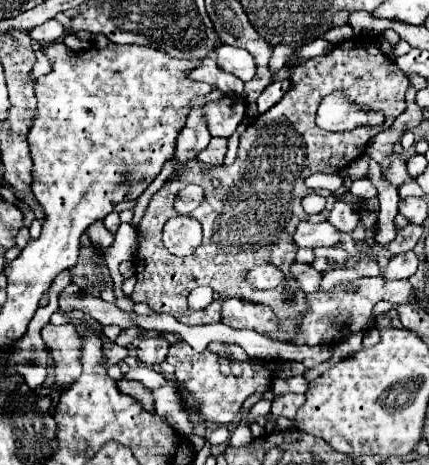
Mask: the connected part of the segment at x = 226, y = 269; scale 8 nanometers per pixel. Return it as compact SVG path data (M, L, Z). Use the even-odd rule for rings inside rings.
M370 38L362 40L344 40L336 44L328 54L312 58L292 70L292 88L286 96L268 112L260 114L256 122L252 122L240 134L238 158L232 166L216 166L208 174L202 172L198 160L190 160L176 180L166 182L154 198L138 226L138 256L134 260L136 268L136 286L132 292L134 302L144 302L156 312L164 312L174 316L178 322L192 324L214 324L220 322L222 302L228 298L240 298L248 302L262 302L276 312L280 322L280 330L284 334L292 334L296 330L296 322L300 322L300 314L308 310L308 298L300 292L298 282L290 274L290 266L296 260L298 246L294 244L292 234L300 220L308 222L326 222L328 214L308 216L302 210L302 198L310 194L310 188L304 180L314 172L340 172L354 158L362 156L370 138L376 136L376 130L358 128L350 132L328 132L316 126L316 110L320 102L336 92L346 92L356 104L370 106L382 110L386 114L386 122L380 126L382 130L390 128L392 122L406 110L406 90L410 80L398 70L394 60L386 58ZM210 178L220 182L218 188L210 188ZM186 184L198 184L206 192L206 200L190 214L200 220L204 228L202 244L186 258L178 258L170 254L162 244L162 228L172 218L178 216L174 210L174 200L178 190ZM260 264L274 264L284 272L286 282L294 286L294 304L290 308L282 302L282 292L258 290L246 282L246 274ZM198 286L210 286L220 294L220 300L212 302L204 310L188 308L188 294Z

